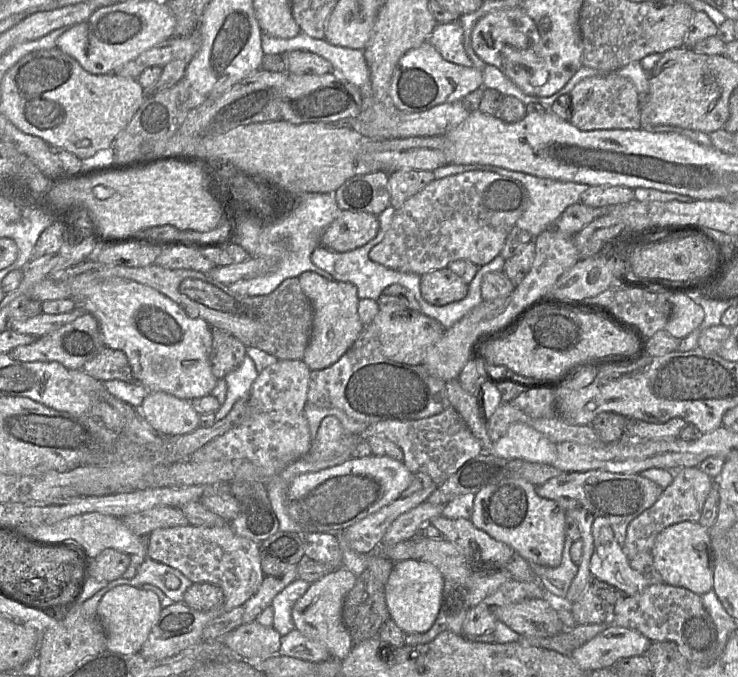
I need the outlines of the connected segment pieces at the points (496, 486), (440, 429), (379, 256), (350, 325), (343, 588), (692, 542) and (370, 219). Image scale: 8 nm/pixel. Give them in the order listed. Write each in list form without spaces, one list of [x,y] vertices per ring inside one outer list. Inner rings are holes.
[[[509,478],[490,484],[475,494],[471,521],[475,527],[483,530],[495,540],[510,546],[525,560],[542,566],[557,567],[562,561],[566,539],[565,518],[565,510],[557,502],[540,497],[536,486],[522,478]]]
[[[449,405],[441,413],[413,421],[382,421],[374,425],[366,425],[362,439],[370,436],[386,438],[395,443],[403,452],[403,463],[412,473],[424,473],[438,486],[455,474],[466,462],[483,453],[480,441],[472,434],[456,410]]]
[[[469,170],[434,179],[421,191],[395,209],[391,226],[383,240],[375,245],[369,258],[387,268],[424,275],[433,270],[447,268],[456,260],[468,260],[476,266],[484,266],[499,256],[508,232],[529,205],[529,194],[519,181],[495,172]]]
[[[303,272],[298,281],[313,308],[313,329],[303,361],[311,371],[322,370],[336,363],[364,329],[358,315],[360,298],[353,284],[328,280],[315,272]]]
[[[344,567],[334,569],[323,578],[310,583],[307,591],[296,600],[291,617],[296,628],[304,636],[324,645],[331,658],[343,660],[352,648],[352,640],[342,621],[341,611],[345,596],[352,589],[356,576]]]
[[[681,522],[665,528],[650,554],[664,583],[688,589],[700,597],[713,589],[714,553],[709,529],[697,522]]]
[[[341,210],[324,230],[321,246],[339,253],[348,252],[371,241],[379,228],[377,216],[371,213]]]

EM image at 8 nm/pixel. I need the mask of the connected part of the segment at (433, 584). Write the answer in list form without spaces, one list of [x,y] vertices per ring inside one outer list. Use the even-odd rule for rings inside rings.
[[[420,559],[396,562],[385,584],[385,598],[390,618],[406,633],[422,633],[434,624],[442,601],[444,578],[431,563]]]

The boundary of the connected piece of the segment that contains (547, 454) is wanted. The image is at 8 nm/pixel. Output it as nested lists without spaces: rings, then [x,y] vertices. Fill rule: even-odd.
[[[512,423],[507,432],[493,444],[492,454],[552,465],[557,458],[557,444],[531,426]]]

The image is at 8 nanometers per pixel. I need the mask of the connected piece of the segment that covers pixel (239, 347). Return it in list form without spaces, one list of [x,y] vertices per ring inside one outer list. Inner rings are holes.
[[[213,329],[214,350],[211,356],[212,372],[223,379],[236,369],[246,355],[246,347],[237,338],[223,330]]]

